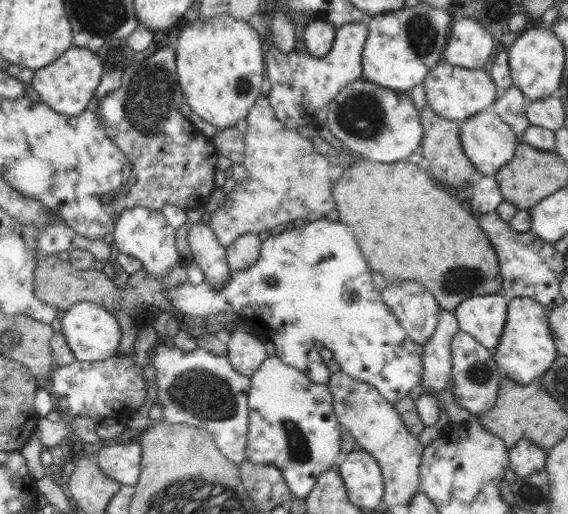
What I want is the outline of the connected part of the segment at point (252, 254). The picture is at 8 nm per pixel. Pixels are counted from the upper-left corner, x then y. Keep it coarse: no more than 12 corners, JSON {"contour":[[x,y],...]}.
{"contour":[[245,233],[226,248],[230,271],[260,257],[258,233]]}

